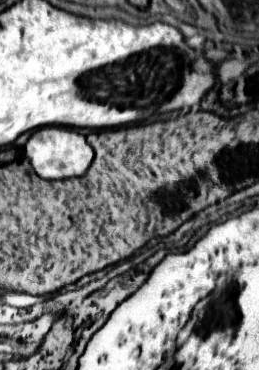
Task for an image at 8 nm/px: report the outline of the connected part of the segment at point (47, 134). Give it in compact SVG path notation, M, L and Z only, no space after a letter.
M42 127L32 133L32 137L24 145L24 153L30 159L34 171L42 179L70 179L70 177L80 177L88 171L92 159L94 159L94 149L88 145L86 137L74 129L66 127Z

